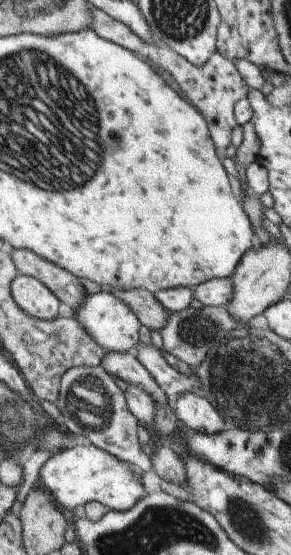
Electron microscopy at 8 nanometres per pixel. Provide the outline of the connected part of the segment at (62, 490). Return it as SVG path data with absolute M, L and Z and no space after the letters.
M83 440L73 441L71 446L47 459L38 470L36 485L39 485L40 488L49 493L59 507L75 511L78 511L87 502L97 502L111 511L127 511L141 499L141 493L143 492L141 477L131 464L121 461L121 459L116 459L113 455L103 451L103 449L99 449Z

